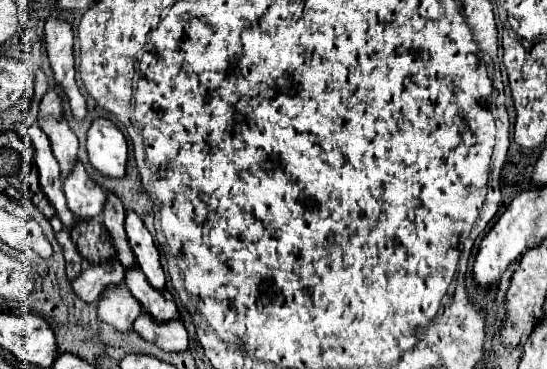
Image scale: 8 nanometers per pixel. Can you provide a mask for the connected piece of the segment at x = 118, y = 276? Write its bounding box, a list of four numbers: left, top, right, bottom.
[71,259,125,303]

